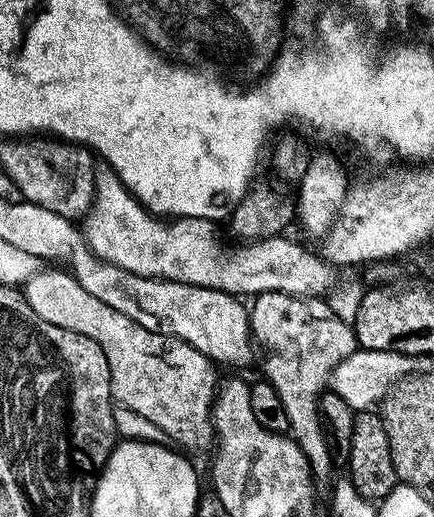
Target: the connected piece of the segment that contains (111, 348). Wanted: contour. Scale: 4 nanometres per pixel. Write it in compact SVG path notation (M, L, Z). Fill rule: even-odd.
M48 270L35 273L24 288L30 312L54 327L90 338L102 349L104 356L108 356L114 401L121 409L144 416L163 435L171 434L179 447L202 450L209 442L213 443L216 429L212 419L220 390L215 363L187 342L146 330L128 320L108 304L96 300L78 283L77 277L66 274Z

